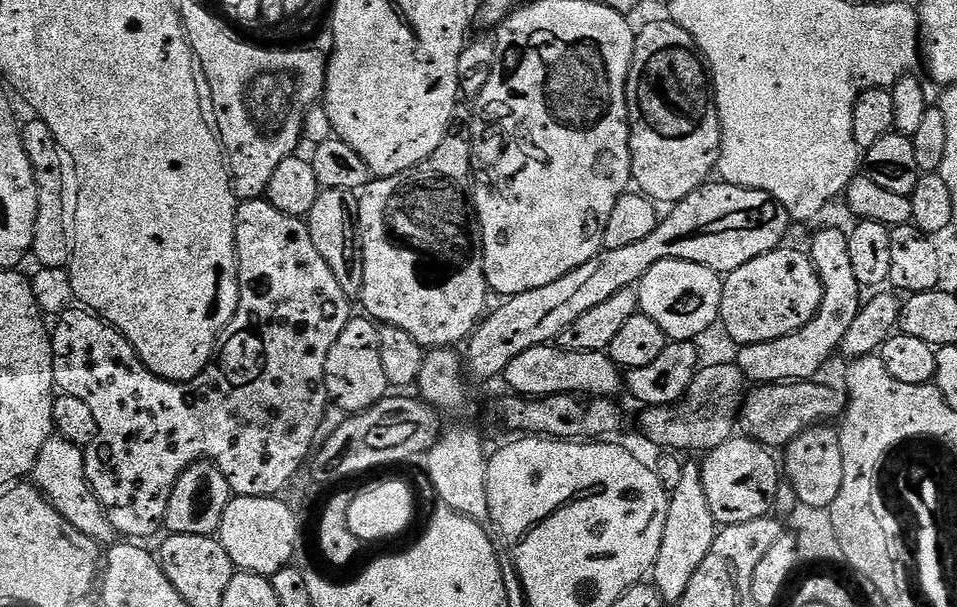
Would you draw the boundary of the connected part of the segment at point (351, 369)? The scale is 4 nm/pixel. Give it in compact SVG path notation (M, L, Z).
M363 319L349 320L346 330L338 334L338 342L330 346L330 354L326 358L324 381L329 401L335 407L341 408L345 414L365 412L390 392L386 370L382 370L382 358L378 351L380 328L371 319Z

